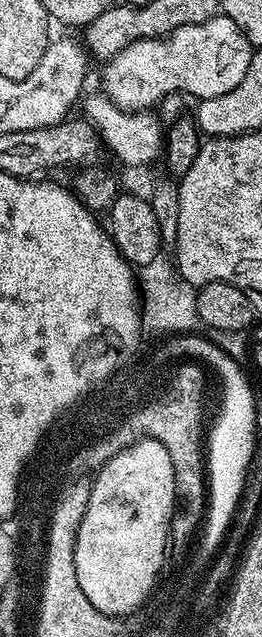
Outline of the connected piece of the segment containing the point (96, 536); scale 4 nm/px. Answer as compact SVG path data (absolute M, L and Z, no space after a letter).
M149 438L138 440L110 459L113 460L113 463L107 460L103 464L104 476L100 477L96 484L96 493L87 501L89 514L85 515L83 525L78 527L77 532L81 534L81 537L80 543L75 544L74 549L75 575L80 578L80 589L83 594L89 595L89 599L93 599L93 603L97 603L97 607L105 607L105 611L129 611L129 607L133 607L133 603L137 603L137 599L141 599L141 595L145 595L145 591L149 591L149 583L153 583L153 571L157 572L157 562L161 560L161 547L165 540L165 522L169 518L170 504L173 504L174 472L171 469L173 464L169 462L169 455Z

